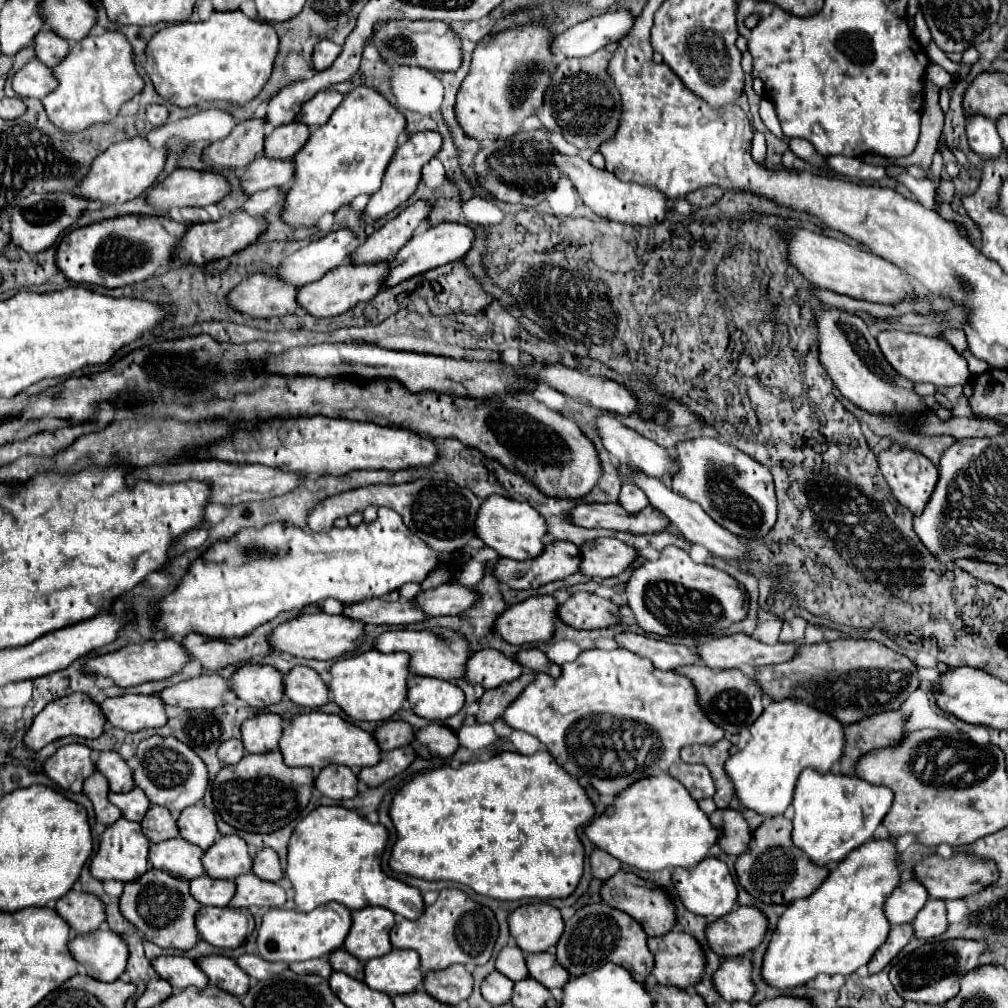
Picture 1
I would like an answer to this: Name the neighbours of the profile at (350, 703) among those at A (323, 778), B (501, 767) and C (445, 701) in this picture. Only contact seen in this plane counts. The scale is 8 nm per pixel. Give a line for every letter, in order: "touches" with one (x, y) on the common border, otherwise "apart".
A: apart
B: apart
C: touches (407, 689)

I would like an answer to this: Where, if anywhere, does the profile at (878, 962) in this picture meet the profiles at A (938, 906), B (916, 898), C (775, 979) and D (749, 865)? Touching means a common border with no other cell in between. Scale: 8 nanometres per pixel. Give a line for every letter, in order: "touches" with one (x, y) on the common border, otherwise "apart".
A: touches (912, 929)
B: touches (901, 924)
C: touches (880, 946)
D: apart

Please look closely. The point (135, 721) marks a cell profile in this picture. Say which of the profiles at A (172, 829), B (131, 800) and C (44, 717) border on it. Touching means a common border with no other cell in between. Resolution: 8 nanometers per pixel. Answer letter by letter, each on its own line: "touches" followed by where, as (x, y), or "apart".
A: apart
B: apart
C: touches (103, 714)

